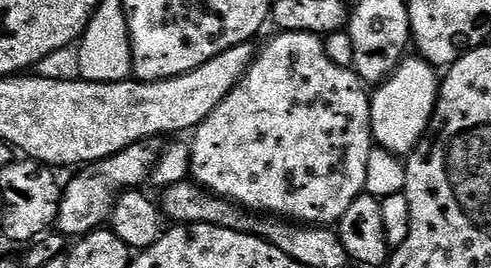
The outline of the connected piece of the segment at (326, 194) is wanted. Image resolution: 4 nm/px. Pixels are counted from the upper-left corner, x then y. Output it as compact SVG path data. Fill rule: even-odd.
M282 31L274 36L262 51L260 48L254 54L252 65L235 85L235 89L231 89L231 93L223 97L221 104L192 132L189 170L197 186L205 188L220 199L227 199L230 203L240 205L246 212L260 213L265 217L280 217L306 225L333 225L347 211L347 205L351 205L355 197L363 194L369 181L369 158L375 146L369 104L371 95L356 71L335 65L335 61L327 57L325 40L322 36L313 35L309 31Z

